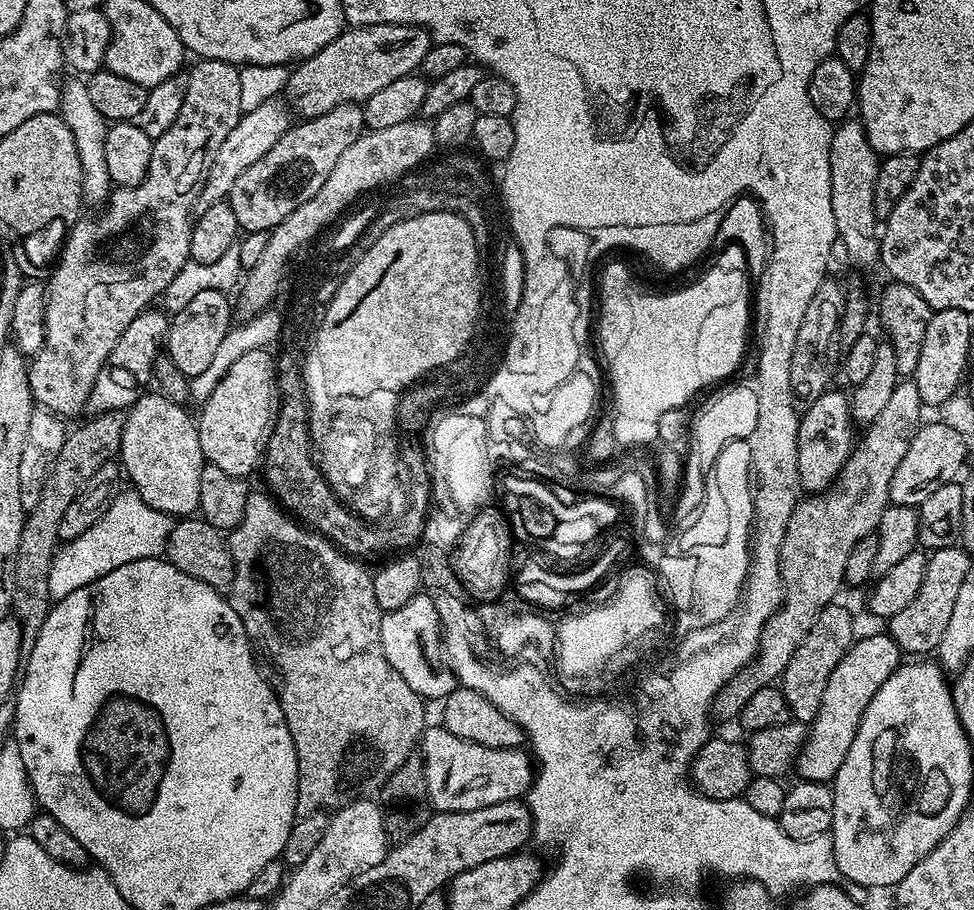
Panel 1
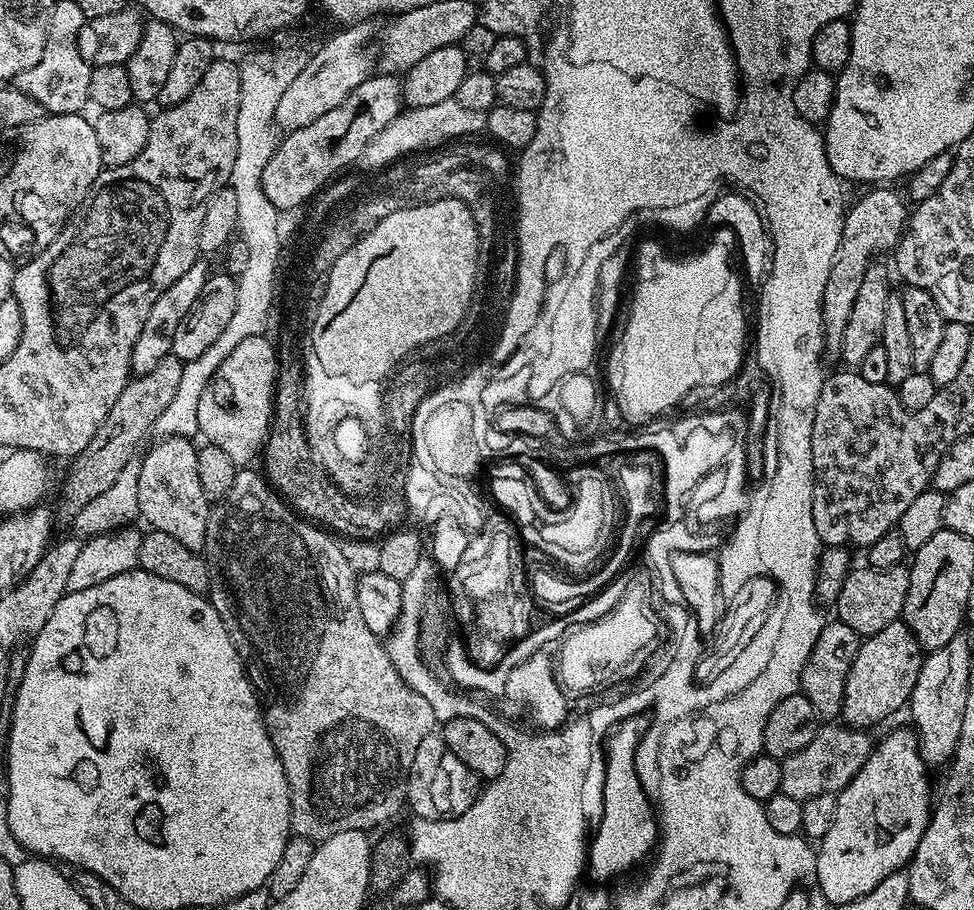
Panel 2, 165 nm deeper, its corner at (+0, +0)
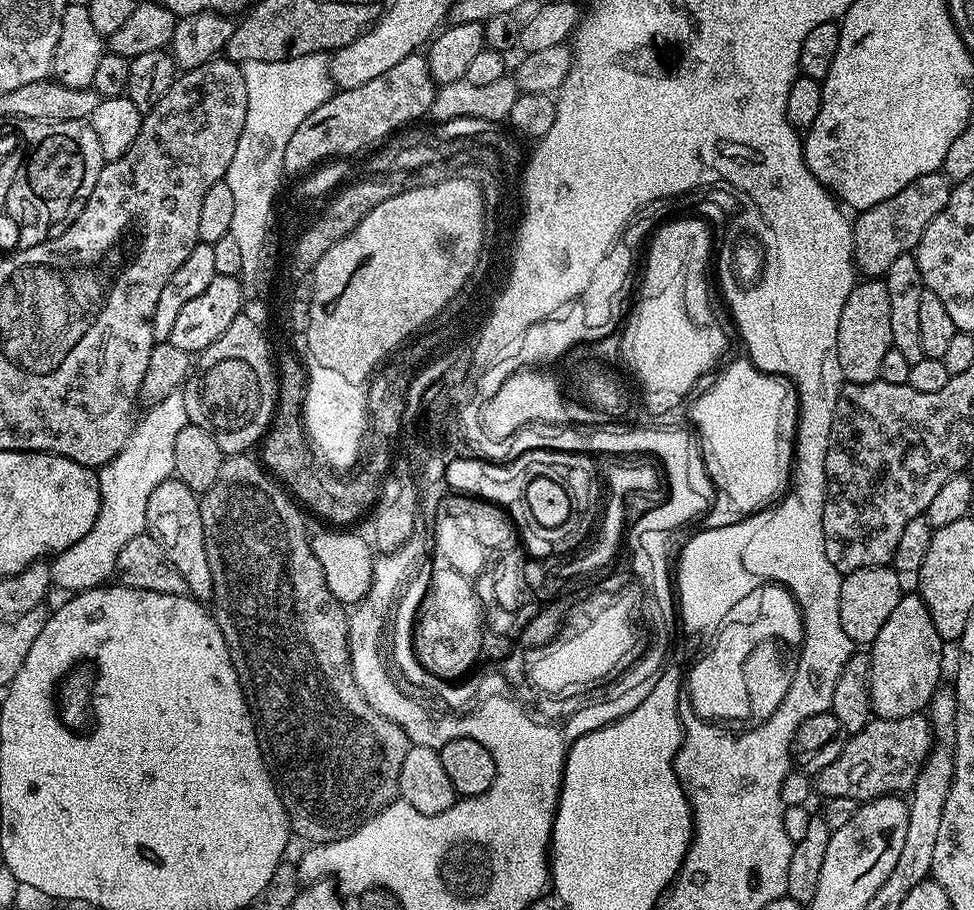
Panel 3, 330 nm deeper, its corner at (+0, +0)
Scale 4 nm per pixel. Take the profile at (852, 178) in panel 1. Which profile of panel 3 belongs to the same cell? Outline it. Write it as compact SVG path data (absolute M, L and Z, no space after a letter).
M868 278L857 283L844 299L842 314L836 318L836 367L850 384L872 384L880 379L882 358L892 347L890 294L883 279Z

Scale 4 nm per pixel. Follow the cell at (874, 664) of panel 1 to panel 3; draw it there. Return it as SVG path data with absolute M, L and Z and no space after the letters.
M919 594L901 595L898 606L886 618L886 626L878 630L870 645L870 702L872 711L881 720L906 718L915 712L923 713L932 703L932 695L941 687L940 671L944 668L946 641L934 630L934 622Z

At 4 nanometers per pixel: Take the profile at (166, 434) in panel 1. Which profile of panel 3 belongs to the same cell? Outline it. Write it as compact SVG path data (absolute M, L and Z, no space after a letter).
M169 478L154 486L150 502L146 502L146 532L162 546L166 558L186 578L189 593L201 602L211 601L214 578L210 578L210 562L206 562L206 546L202 530L202 514L197 493L180 480Z

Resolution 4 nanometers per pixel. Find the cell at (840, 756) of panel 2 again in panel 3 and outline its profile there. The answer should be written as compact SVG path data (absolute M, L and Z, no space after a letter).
M915 712L906 718L894 718L893 720L881 720L873 718L860 732L851 733L845 739L842 754L830 762L821 772L815 773L814 788L817 793L821 792L824 798L854 798L858 802L877 800L880 796L894 796L897 794L911 793L921 766L926 758L932 753L934 737L932 734L932 722L927 715Z

